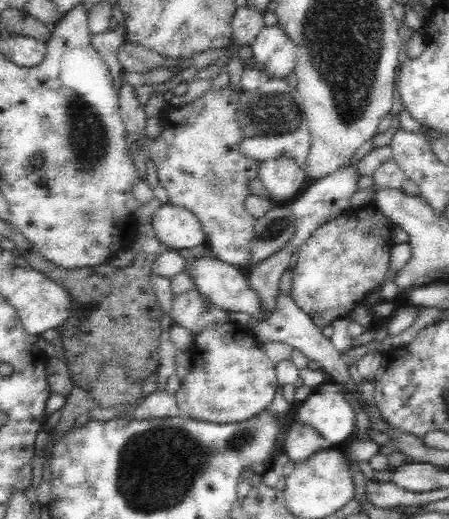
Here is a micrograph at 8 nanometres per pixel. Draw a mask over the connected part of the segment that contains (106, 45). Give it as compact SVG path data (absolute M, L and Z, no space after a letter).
M123 25L114 29L109 29L101 34L93 34L91 42L97 52L101 53L101 58L107 64L113 79L113 87L119 93L121 88L120 72L123 70L117 58L117 49L126 41L126 28Z

